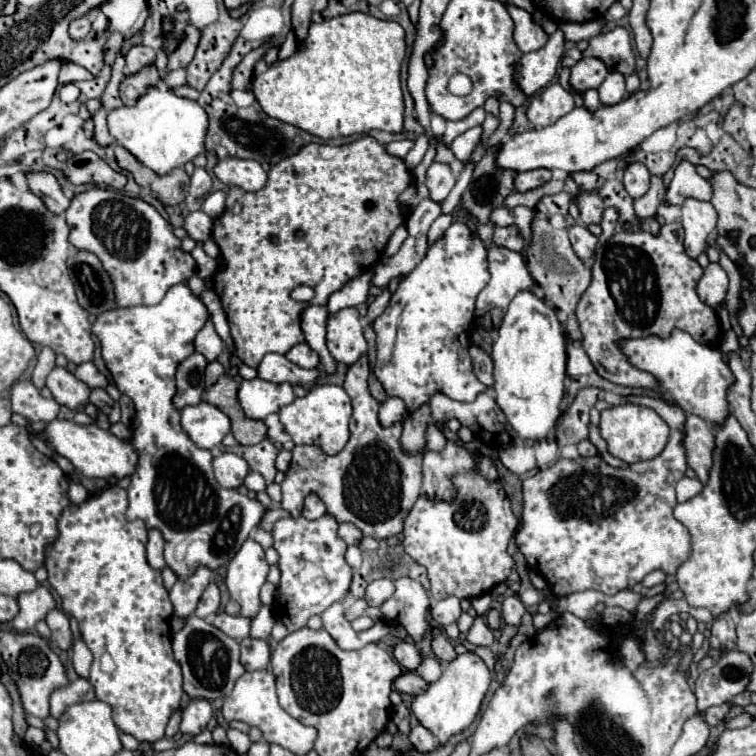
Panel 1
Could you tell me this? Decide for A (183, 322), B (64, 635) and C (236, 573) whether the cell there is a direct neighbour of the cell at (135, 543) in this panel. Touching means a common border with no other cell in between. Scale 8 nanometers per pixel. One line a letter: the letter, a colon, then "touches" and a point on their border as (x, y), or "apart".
A: touches (135, 518)
B: touches (63, 611)
C: apart

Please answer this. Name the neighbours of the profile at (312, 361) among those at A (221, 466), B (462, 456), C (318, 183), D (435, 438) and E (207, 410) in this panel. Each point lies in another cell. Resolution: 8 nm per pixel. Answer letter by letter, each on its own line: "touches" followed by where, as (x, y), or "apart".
A: apart
B: apart
C: touches (293, 346)
D: apart
E: apart

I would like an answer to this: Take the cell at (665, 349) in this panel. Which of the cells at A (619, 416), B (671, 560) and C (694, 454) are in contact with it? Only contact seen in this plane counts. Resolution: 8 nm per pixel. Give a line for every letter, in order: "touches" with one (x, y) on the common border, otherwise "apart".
A: apart
B: touches (679, 407)
C: touches (701, 418)

